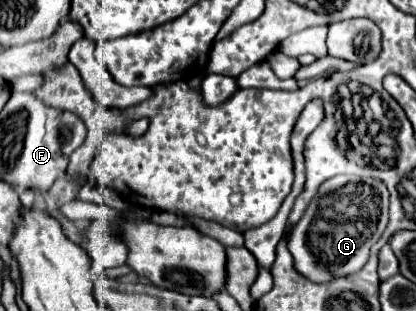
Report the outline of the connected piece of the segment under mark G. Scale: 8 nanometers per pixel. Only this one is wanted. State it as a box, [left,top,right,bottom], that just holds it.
[289,175,389,283]

